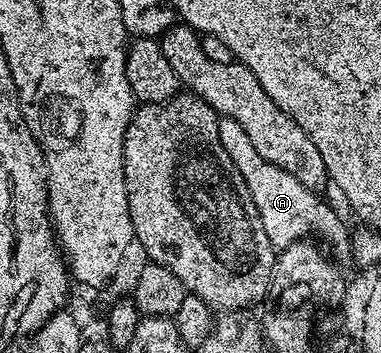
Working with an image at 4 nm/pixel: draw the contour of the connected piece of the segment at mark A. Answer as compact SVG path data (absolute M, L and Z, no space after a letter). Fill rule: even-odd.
M258 153L255 156L234 156L230 161L256 213L257 223L274 231L270 236L272 243L277 246L297 244L309 237L306 235L314 234L338 255L345 257L349 253L350 232L346 230L337 210L329 208L319 193L308 191L300 182L296 182L296 178L292 178L292 174L280 170L280 166L272 166L272 162L264 162Z

